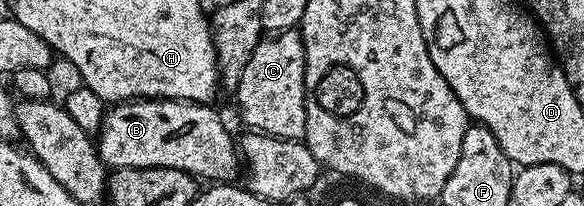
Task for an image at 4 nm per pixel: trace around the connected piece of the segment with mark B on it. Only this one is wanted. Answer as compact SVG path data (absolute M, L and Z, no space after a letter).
M136 98L112 103L97 133L99 156L111 170L172 168L185 170L200 181L234 181L241 172L241 153L236 137L227 133L213 109L211 104L195 104L192 100Z

